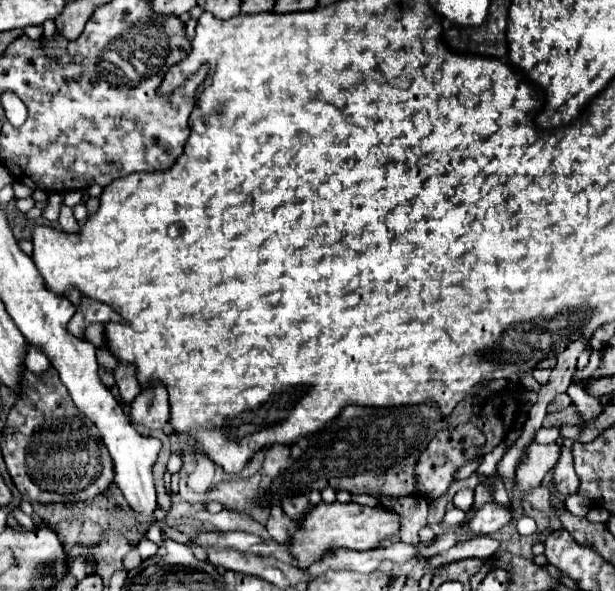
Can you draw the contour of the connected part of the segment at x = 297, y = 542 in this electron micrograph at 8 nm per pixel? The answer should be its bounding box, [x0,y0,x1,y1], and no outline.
[291,504,401,570]

